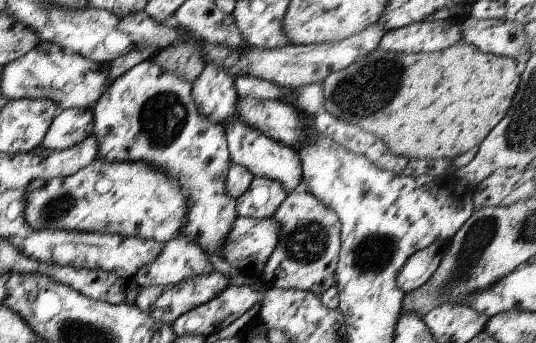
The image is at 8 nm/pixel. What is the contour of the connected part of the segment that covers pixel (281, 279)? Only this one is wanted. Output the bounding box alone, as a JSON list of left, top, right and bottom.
[259,188,341,298]

